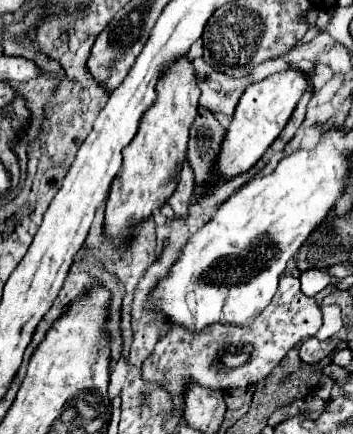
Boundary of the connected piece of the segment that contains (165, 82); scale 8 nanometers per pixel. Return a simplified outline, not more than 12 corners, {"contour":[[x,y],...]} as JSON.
{"contour":[[191,62],[159,80],[105,202],[119,252],[163,208],[187,160]]}

